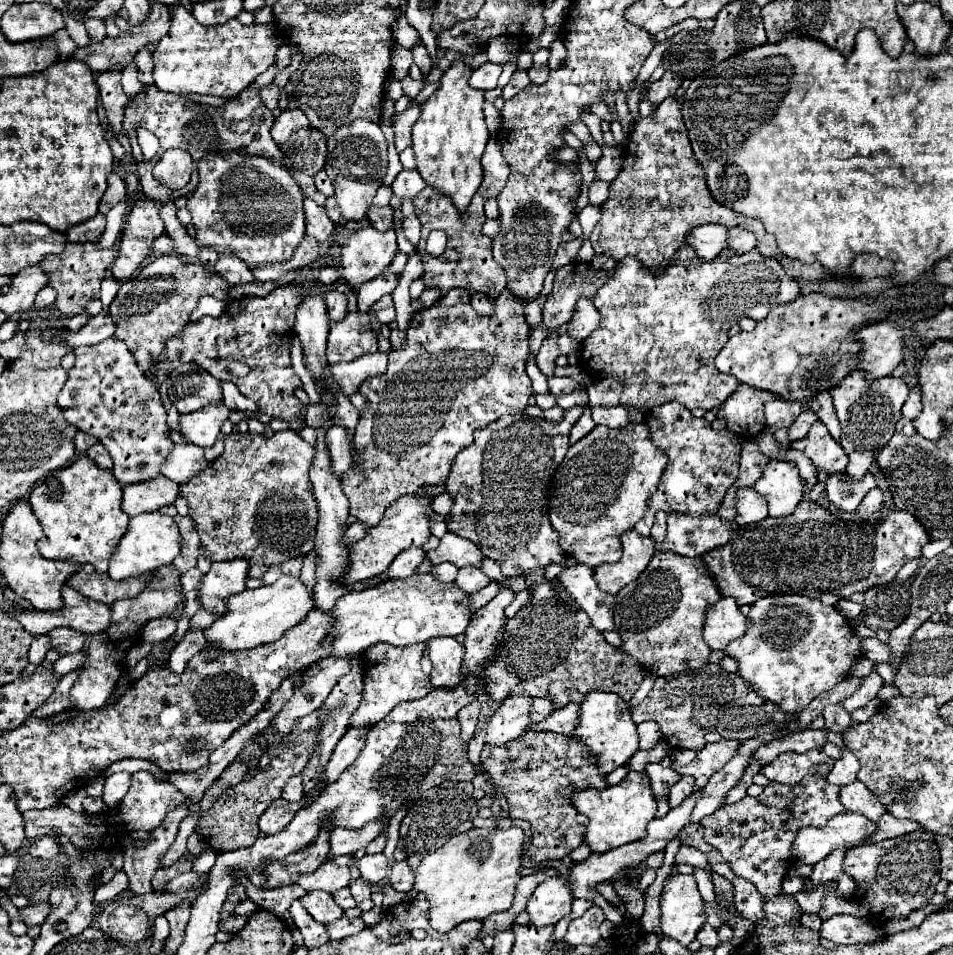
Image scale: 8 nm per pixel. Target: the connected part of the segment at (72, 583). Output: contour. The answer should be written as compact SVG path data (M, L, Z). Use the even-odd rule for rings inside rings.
M83 563L81 569L75 571L65 583L93 601L111 605L117 599L137 597L145 589L147 581L151 581L151 575L139 575L139 577L127 577L121 581L115 581L109 575L95 573L91 565Z

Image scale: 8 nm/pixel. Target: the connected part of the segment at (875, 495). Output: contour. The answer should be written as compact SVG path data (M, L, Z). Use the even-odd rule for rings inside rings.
M873 487L861 501L861 505L857 507L857 513L867 519L867 521L875 521L879 519L879 511L881 511L881 501L883 501L883 495L879 491L879 487Z

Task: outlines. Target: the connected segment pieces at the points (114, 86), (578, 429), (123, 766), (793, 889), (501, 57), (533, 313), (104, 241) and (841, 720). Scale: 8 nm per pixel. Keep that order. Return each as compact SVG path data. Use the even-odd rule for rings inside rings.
M121 71L115 73L97 73L97 85L101 91L101 101L107 113L107 121L117 135L127 135L123 129L123 113L129 103L129 97L121 89Z
M585 407L583 415L579 417L579 421L573 425L573 429L571 429L571 433L569 433L569 441L571 441L571 445L577 443L581 437L585 437L589 431L593 431L593 427L595 427L595 421L591 419L591 409Z
M123 759L123 761L117 761L115 765L111 765L111 769L107 769L103 775L113 775L117 771L129 771L129 773L135 773L135 771L151 771L155 777L159 779L167 779L167 773L163 773L161 767L157 767L155 763L149 763L149 761L143 761L143 759Z
M789 877L787 881L783 881L783 893L787 893L787 895L801 893L803 887L805 887L805 879L803 877Z
M497 37L497 39L491 39L489 41L489 45L485 47L489 61L501 63L501 61L507 61L511 57L511 51L507 49L507 43L505 41L507 41L507 37Z
M535 301L525 303L525 319L529 325L537 325L541 321L541 307Z
M125 199L123 203L119 203L115 209L111 209L105 219L107 219L107 225L105 225L105 231L101 235L101 239L95 243L97 247L103 247L103 249L109 249L115 245L115 241L119 239L119 233L123 229L123 217L129 209L129 199Z
M827 705L823 709L823 719L825 719L825 727L835 733L843 733L851 725L851 717L841 705Z

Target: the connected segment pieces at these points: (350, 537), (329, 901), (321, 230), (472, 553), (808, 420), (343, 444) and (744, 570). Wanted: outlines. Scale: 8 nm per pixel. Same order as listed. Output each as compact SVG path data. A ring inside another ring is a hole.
M353 523L343 535L341 535L341 543L345 543L345 545L353 545L353 543L357 543L359 539L363 539L365 537L365 533L367 533L367 527L363 525L363 523Z
M315 891L315 893L307 893L303 899L301 899L301 905L305 907L305 911L317 921L317 923L331 923L339 917L343 917L343 909L333 901L333 897L329 893L323 893L323 891Z
M305 199L305 219L307 219L307 235L315 237L317 241L325 241L335 229L335 223L327 217L325 207L319 207L311 199Z
M445 533L441 537L441 543L437 549L427 551L427 557L433 565L439 565L443 561L453 563L455 567L481 567L483 553L479 553L479 547L455 533Z
M813 409L801 411L801 415L793 421L793 425L791 425L791 429L789 429L789 439L791 439L791 441L803 439L803 437L809 433L811 425L813 425L817 419L819 419L819 417L817 417L817 413L815 413Z
M329 429L327 447L331 453L331 467L337 477L343 477L353 461L351 453L351 431L349 429Z
M793 449L791 457L795 457L795 465L805 479L805 495L799 507L783 519L765 517L759 523L739 525L731 531L731 541L727 545L703 553L703 563L721 595L733 597L737 605L751 605L767 595L791 593L809 597L833 593L847 599L853 593L865 593L875 585L893 581L907 561L921 557L921 547L931 541L931 535L911 513L891 511L875 521L873 531L869 531L869 523L859 519L857 513L837 517L827 507L809 499L817 483L815 465L807 461L801 451Z

